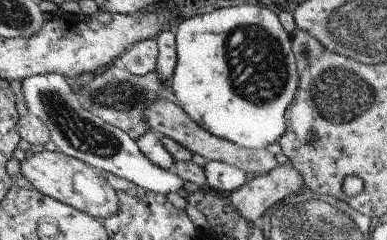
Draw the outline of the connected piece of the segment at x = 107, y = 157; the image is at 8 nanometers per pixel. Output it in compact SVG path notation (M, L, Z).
M35 74L34 76L26 77L20 81L21 97L27 111L34 115L48 129L48 139L51 140L57 151L68 155L69 157L78 159L79 161L89 164L96 171L107 172L113 174L117 178L123 178L144 190L152 191L156 194L167 195L173 191L176 192L184 182L173 170L164 170L163 168L153 165L139 151L137 144L129 135L121 131L118 127L111 126L105 123L101 118L92 114L87 108L84 108L79 103L76 93L71 90L71 87L65 82L64 76L61 74Z

